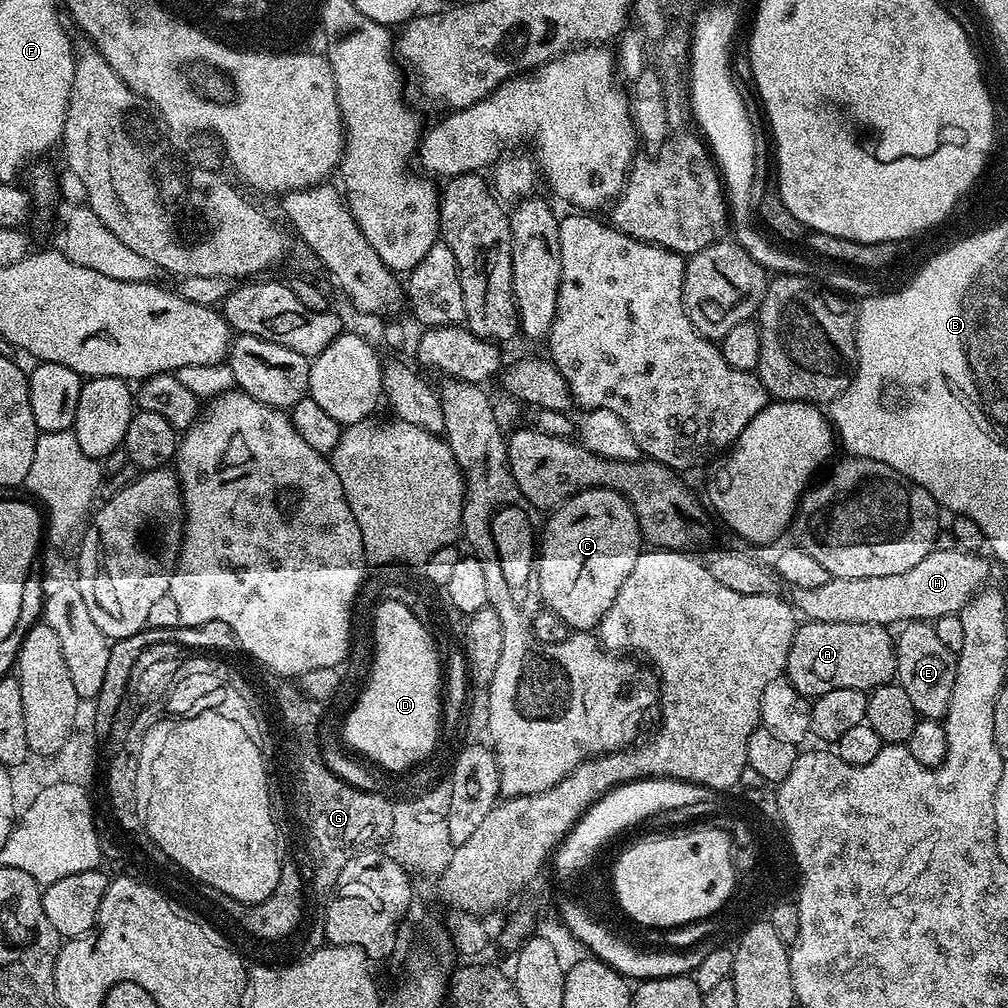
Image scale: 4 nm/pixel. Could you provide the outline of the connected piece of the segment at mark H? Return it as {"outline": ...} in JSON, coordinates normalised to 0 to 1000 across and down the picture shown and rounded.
{"outline":[[[949,543],[931,545],[919,550],[911,562],[903,562],[903,565],[895,569],[875,569],[875,573],[826,571],[815,581],[808,581],[805,585],[785,584],[784,598],[799,616],[851,617],[878,621],[892,621],[903,615],[927,617],[932,611],[952,608],[958,597],[962,597],[962,593],[981,578],[981,553],[977,552],[967,548],[953,548]]]}

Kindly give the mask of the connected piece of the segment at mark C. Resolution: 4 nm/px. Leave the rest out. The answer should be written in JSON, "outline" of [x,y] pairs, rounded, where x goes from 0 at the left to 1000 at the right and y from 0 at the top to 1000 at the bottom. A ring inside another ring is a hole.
{"outline":[[[583,484],[564,492],[543,513],[544,521],[534,536],[534,555],[531,557],[530,579],[536,582],[539,602],[545,603],[554,613],[558,613],[567,625],[587,625],[595,614],[609,601],[617,577],[625,573],[629,558],[633,558],[637,547],[637,533],[633,514],[623,501],[623,496],[615,488],[604,484]]]}

